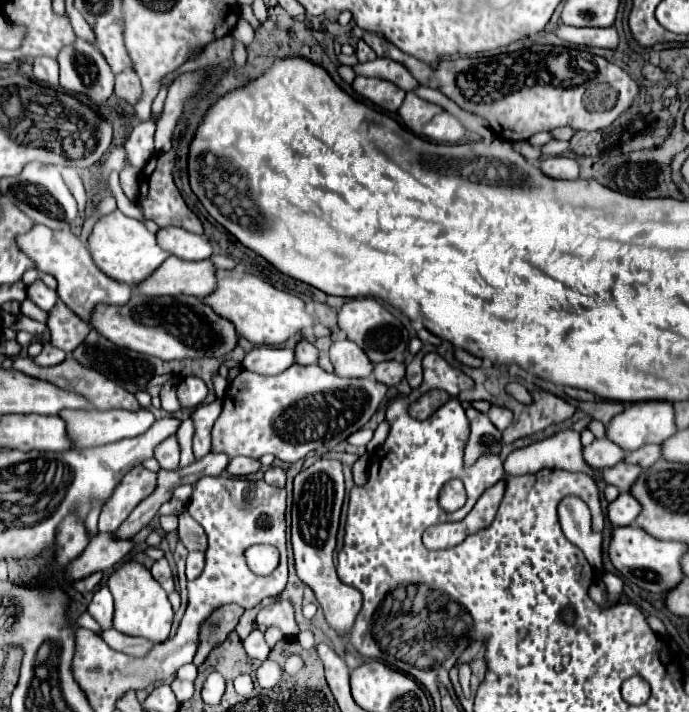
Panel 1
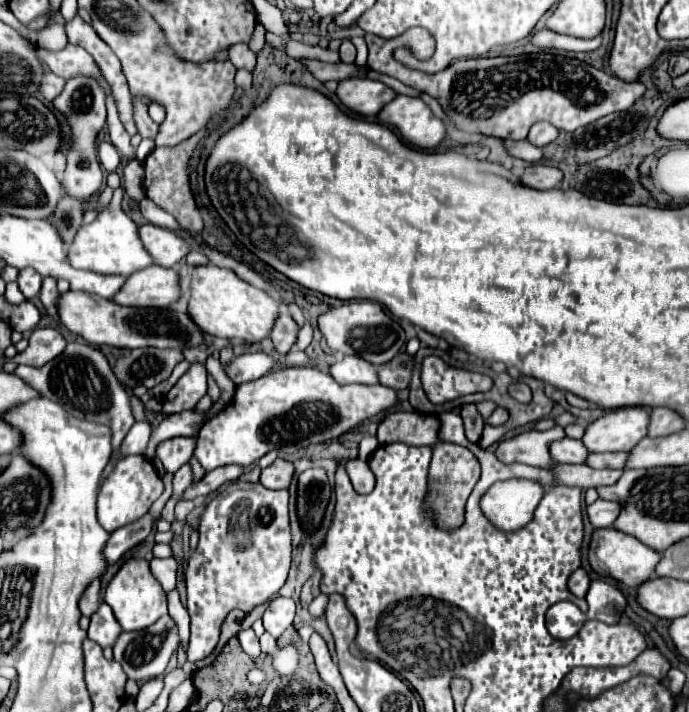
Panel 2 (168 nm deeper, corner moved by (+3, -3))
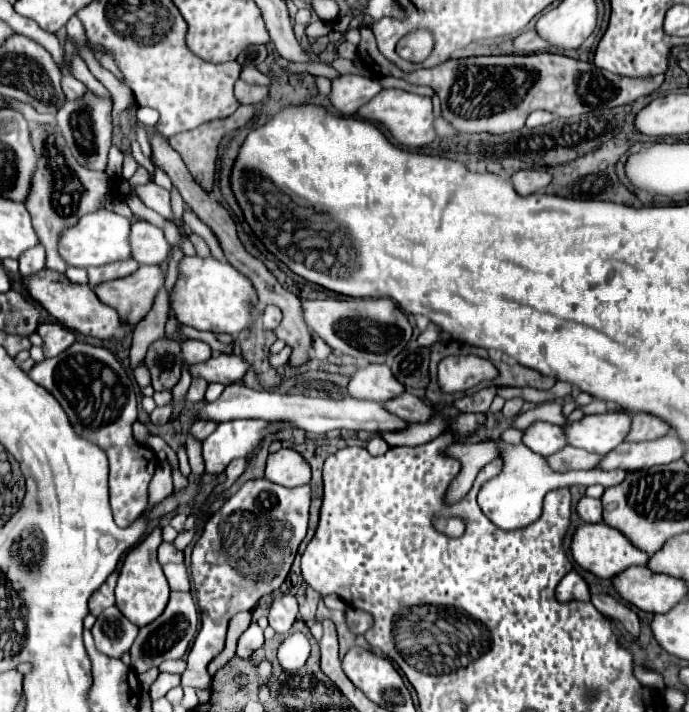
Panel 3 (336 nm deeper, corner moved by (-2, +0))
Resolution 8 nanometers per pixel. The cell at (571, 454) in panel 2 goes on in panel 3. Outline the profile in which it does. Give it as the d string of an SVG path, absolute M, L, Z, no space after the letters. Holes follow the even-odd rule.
M533 423L531 427L525 429L523 443L531 447L531 451L549 457L563 447L567 447L567 437L561 425L551 425L551 423Z

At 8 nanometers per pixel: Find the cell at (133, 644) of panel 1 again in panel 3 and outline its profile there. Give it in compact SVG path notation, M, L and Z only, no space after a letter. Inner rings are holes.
M173 591L165 611L153 623L139 629L139 635L129 651L131 653L131 669L139 675L151 667L159 667L163 661L181 659L185 655L187 647L191 645L191 641L195 639L197 627L199 627L199 611L193 603L191 593L175 593Z

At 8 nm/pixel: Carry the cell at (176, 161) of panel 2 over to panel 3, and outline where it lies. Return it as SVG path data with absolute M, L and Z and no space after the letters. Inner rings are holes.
M241 105L241 107L239 107L231 117L227 117L227 119L215 119L215 121L209 121L209 123L199 125L199 127L193 129L193 131L185 131L185 133L179 133L179 135L169 137L171 147L183 157L183 161L185 161L189 173L193 175L193 179L195 179L207 193L211 193L211 187L213 187L219 141L221 141L223 135L227 135L229 131L233 131L233 129L245 125L251 117L253 117L253 105Z

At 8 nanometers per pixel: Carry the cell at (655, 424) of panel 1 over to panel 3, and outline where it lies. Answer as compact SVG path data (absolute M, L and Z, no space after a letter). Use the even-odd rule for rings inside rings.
M625 411L615 413L603 413L603 415L585 415L577 423L565 425L567 443L571 447L579 447L593 453L609 453L619 443L625 441L625 437L631 431L631 415Z

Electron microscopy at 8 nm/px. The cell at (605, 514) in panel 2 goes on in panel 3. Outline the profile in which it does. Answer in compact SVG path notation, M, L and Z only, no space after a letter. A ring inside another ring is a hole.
M583 497L577 505L577 513L585 523L601 523L603 521L603 505L601 499Z

